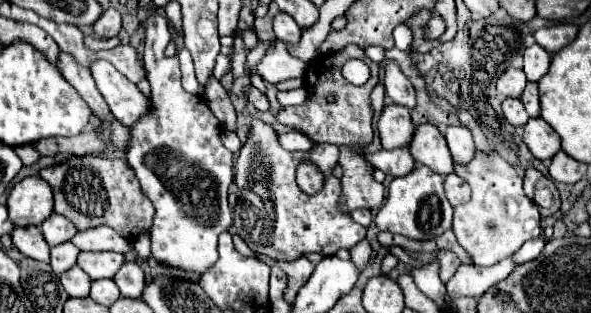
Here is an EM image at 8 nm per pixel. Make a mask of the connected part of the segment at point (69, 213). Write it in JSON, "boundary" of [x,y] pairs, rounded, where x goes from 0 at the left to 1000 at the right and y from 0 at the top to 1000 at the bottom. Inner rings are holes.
{"boundary":[[[178,495],[120,502],[110,521],[69,540],[66,559],[86,591],[93,629],[93,681],[113,693],[134,738],[184,719],[215,770],[252,744],[259,719],[262,668],[242,617],[235,617],[235,578],[212,508],[184,508]]]}

